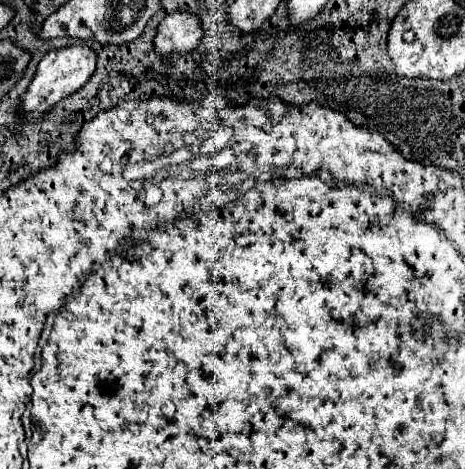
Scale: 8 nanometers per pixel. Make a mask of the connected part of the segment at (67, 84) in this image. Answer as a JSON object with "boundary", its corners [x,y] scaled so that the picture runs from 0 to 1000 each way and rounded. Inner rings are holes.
{"boundary":[[[159,94],[159,98],[146,98],[146,102],[125,102],[125,107],[99,111],[99,119],[82,136],[77,162],[65,175],[60,196],[47,205],[47,222],[39,226],[43,239],[52,239],[56,252],[73,252],[73,256],[86,252],[120,217],[129,217],[146,200],[172,192],[194,171],[202,149],[206,149],[206,111],[189,98]]]}

